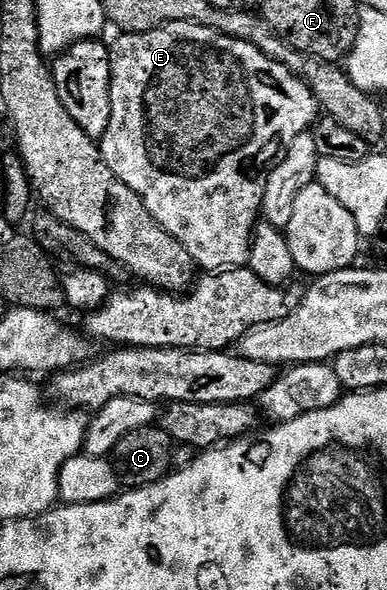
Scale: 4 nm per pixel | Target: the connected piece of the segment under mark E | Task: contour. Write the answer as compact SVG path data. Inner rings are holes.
M192 21L170 23L149 33L124 33L117 39L116 46L114 44L111 46L110 52L112 54L112 86L110 87L112 110L110 123L106 127L104 136L98 141L100 154L106 159L110 171L114 171L114 175L122 179L122 183L126 183L130 191L140 196L152 218L167 233L174 235L174 239L178 239L178 243L182 243L186 251L190 251L192 260L201 270L223 271L247 266L248 257L252 253L252 234L262 217L268 175L284 158L294 139L313 128L318 117L316 96L308 90L308 85L303 79L297 77L282 63L258 51L253 44L195 25Z

